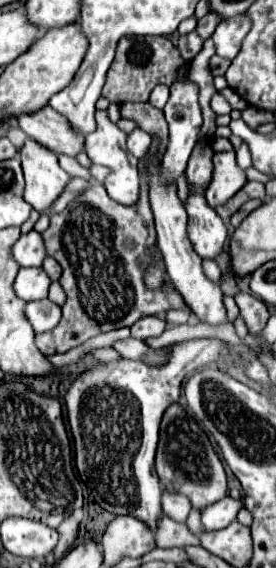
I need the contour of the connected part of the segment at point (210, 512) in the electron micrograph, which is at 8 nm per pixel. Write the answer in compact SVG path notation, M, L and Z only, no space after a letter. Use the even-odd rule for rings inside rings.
M225 497L221 501L217 501L215 505L207 507L201 513L201 521L205 531L215 531L215 529L223 529L229 523L233 523L237 519L237 513L243 509L243 501L241 499L231 499Z

